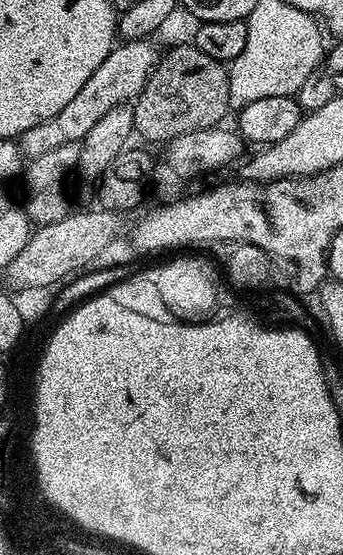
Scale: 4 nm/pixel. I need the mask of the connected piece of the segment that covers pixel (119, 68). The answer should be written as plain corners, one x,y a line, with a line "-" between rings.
138,40
114,45
107,60
103,60
103,64
91,72
91,80
79,88
79,93
61,111
51,116
51,120
43,120
35,124
35,128
27,128
27,132
20,134
22,155
31,159
43,156
43,152
51,152
51,148
59,148
59,144
80,142
87,136
87,132
91,132
91,128
95,128
95,124
99,124
101,117
111,112
111,108
132,103
147,84
149,73
159,61
159,50
151,43
149,40

